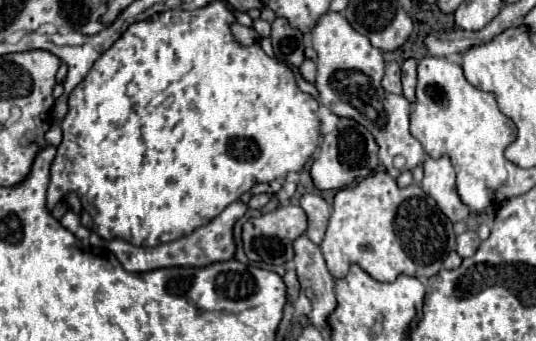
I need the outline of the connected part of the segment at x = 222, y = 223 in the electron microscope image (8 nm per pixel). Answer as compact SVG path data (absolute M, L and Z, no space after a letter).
M235 201L223 213L219 213L213 221L209 221L207 225L195 229L191 235L185 235L177 241L163 243L163 245L157 245L157 247L135 247L135 245L131 245L123 239L105 241L97 233L91 233L91 245L101 247L101 249L109 249L121 261L121 265L131 273L151 271L151 269L159 269L159 267L205 267L209 263L227 261L227 259L233 257L233 253L235 253L233 225L245 211L247 211L247 207L241 201Z

